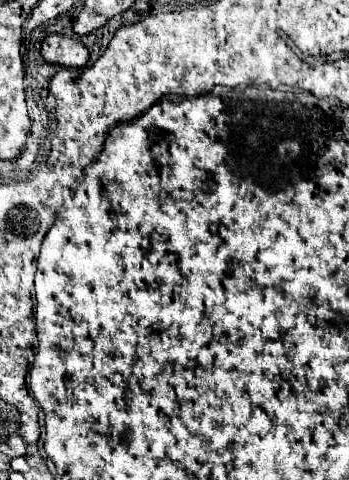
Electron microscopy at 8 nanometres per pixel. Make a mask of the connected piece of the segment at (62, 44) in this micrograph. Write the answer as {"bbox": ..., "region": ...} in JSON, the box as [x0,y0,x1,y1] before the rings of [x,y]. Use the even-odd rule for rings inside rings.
{"bbox":[42,34,88,68],"region":[[[50,34],[42,40],[42,58],[48,64],[58,64],[66,68],[80,68],[88,62],[88,50],[78,38],[68,38],[62,34]]]}

